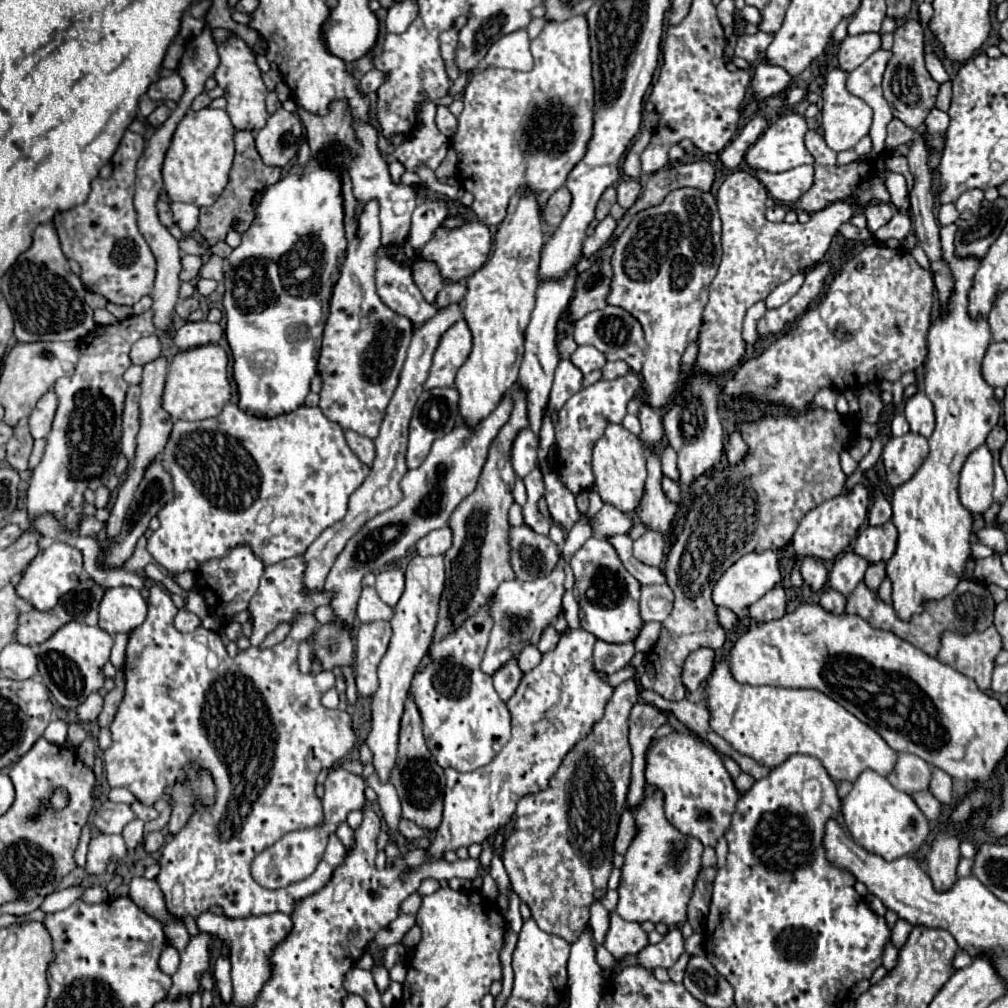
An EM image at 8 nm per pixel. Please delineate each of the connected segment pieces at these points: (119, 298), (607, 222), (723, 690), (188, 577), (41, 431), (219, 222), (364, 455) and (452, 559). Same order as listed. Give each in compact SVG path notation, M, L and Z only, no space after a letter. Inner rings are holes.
M127 131L111 159L113 175L109 179L95 179L83 205L63 211L53 219L65 257L81 265L83 285L117 305L135 305L141 297L153 293L157 263L137 229L137 213L133 209L135 165L143 155L143 149L143 137Z
M607 215L607 217L595 227L593 235L587 237L587 241L585 241L585 245L583 245L583 255L585 255L585 257L591 257L591 255L595 255L601 247L605 247L607 241L611 239L615 227L617 227L617 221L615 221L611 215Z
M727 661L715 665L709 679L709 715L711 727L723 739L727 739L741 755L749 755L761 765L773 769L782 764L793 753L803 753L817 757L827 773L835 781L855 781L865 769L873 769L879 775L887 777L895 769L897 751L893 751L869 725L861 723L855 715L835 703L821 691L815 689L785 689L785 687L753 687L737 683L727 667Z
M185 571L185 573L179 573L179 575L173 575L173 579L179 583L181 589L189 591L193 585L195 585L195 573L193 571Z
M49 391L39 399L37 407L29 415L29 429L31 429L33 439L47 437L47 433L51 431L55 409L57 409L57 395L53 391Z
M237 131L235 133L235 161L229 173L229 183L223 191L223 195L219 197L219 201L215 201L215 205L209 207L201 207L201 215L199 215L199 231L201 235L207 239L209 245L223 241L227 231L231 229L231 221L237 219L237 231L243 233L251 221L255 219L255 209L259 207L259 201L265 193L265 189L269 185L275 185L281 179L281 169L279 167L267 167L263 165L257 149L255 149L255 137L251 131Z
M345 431L345 439L347 439L347 445L353 449L353 453L363 463L367 463L371 467L373 465L373 459L375 459L375 445L373 445L373 441L369 437L357 435L355 431Z
M519 389L513 393L515 399L515 409L511 413L511 419L501 427L499 435L495 437L495 441L489 447L489 457L487 463L483 467L481 479L477 489L463 499L451 519L449 519L449 529L453 533L453 545L451 549L445 553L445 573L447 573L447 581L445 581L445 589L441 595L441 605L439 605L439 619L435 625L435 633L433 633L433 641L441 641L443 637L447 637L447 633L451 633L451 629L459 629L459 625L463 625L463 621L467 617L471 617L471 613L477 613L479 607L483 607L493 593L497 591L497 587L505 581L505 579L515 579L515 571L511 569L511 543L509 543L509 507L513 505L513 483L515 483L515 471L511 467L511 443L515 439L515 435L519 433L519 429L527 427L527 405L525 405L525 389Z

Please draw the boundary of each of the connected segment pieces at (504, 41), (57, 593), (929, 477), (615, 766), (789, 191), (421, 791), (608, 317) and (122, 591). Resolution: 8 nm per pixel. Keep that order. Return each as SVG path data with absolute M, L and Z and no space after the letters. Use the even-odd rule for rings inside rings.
M519 29L515 33L503 35L499 41L495 41L485 55L487 65L493 67L509 67L527 71L533 69L533 57L529 51L529 35L525 29Z
M53 541L49 547L41 549L39 555L21 573L21 577L19 577L17 585L15 585L17 587L17 595L23 601L31 603L39 611L53 609L57 605L59 597L63 597L67 591L71 591L79 583L81 571L83 571L83 555L81 555L81 551L75 549L69 543Z
M947 225L941 227L941 245L943 245L943 257L949 263L953 277L955 277L955 291L949 299L949 305L945 307L947 315L939 317L929 327L929 355L927 355L927 373L925 373L925 393L935 405L935 417L937 425L933 435L929 437L929 455L919 467L919 471L899 487L899 503L893 505L893 525L899 531L897 537L897 549L895 555L887 561L887 577L893 585L893 607L899 619L911 621L913 615L923 613L923 605L927 601L937 601L947 597L947 593L955 591L955 585L965 575L965 565L971 559L971 533L973 533L973 519L971 513L961 505L957 495L957 483L961 467L971 451L975 451L979 445L985 443L991 429L997 425L1001 415L1001 403L993 395L993 387L985 383L981 375L981 361L985 357L985 351L991 343L989 325L985 319L973 321L967 313L967 293L973 285L973 275L979 267L977 259L957 259L953 237L957 227Z
M635 679L623 681L613 689L613 697L607 703L603 719L593 731L579 741L563 759L559 771L551 777L547 789L531 793L517 803L513 835L505 841L501 857L511 879L513 891L523 903L529 905L533 919L539 929L563 937L567 943L579 937L579 929L589 925L589 911L595 901L601 901L607 893L607 879L613 871L615 857L615 829L619 827L619 813L625 809L625 797L631 783L631 747L627 741L629 733L629 711L639 699Z
M799 165L795 169L783 171L783 173L767 173L757 171L757 177L767 187L769 195L777 201L783 201L787 205L795 205L807 189L811 189L815 177L813 177L813 165Z
M411 695L405 701L405 711L401 717L401 731L399 731L399 753L397 753L397 763L395 763L395 769L391 771L389 781L395 785L397 795L401 799L403 817L409 817L409 821L415 821L423 829L435 831L441 823L445 775L425 745L423 719Z
M607 305L605 309L587 313L587 317L577 321L573 339L577 341L577 345L593 345L593 347L597 347L607 357L607 361L619 361L621 359L621 361L625 361L629 365L629 369L633 373L641 373L641 365L645 361L643 329L641 329L639 321L633 315L629 315L625 309Z
M133 587L105 589L99 605L99 627L111 637L117 633L131 633L147 617L147 603Z

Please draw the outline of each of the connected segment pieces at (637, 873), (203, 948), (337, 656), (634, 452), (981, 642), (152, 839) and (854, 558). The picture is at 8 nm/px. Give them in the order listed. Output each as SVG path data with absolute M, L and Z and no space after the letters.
M645 787L645 801L633 813L637 821L637 837L625 853L625 865L621 867L619 903L615 913L625 921L651 921L665 923L669 927L683 925L687 921L687 905L691 901L695 877L701 871L703 845L677 831L663 813L663 797L657 789Z
M207 933L191 937L185 953L181 955L181 965L173 975L169 997L191 997L195 991L199 991L203 969L209 969L209 945L211 935Z
M321 625L311 645L323 669L327 671L353 663L353 639L345 629L337 625Z
M609 425L593 449L593 475L603 503L615 505L617 509L623 509L623 513L633 513L643 495L647 477L645 455L639 437L629 433L623 425Z
M995 627L965 637L947 631L941 639L939 661L951 665L965 677L971 677L981 691L989 691L991 673L995 667L993 661L999 651L1001 651L1001 637L995 631Z
M151 831L147 837L145 837L145 851L147 853L155 853L163 847L163 833L161 831Z
M847 551L839 559L835 559L833 571L829 573L829 585L847 597L857 587L857 583L863 581L865 569L865 559L861 559L853 551Z

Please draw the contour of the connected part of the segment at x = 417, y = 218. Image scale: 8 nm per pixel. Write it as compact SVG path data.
M443 199L419 203L417 209L413 211L413 221L411 221L407 243L415 251L417 259L419 259L419 249L423 249L423 245L427 245L431 237L435 237L435 229L445 221L447 213L449 213L447 203Z

